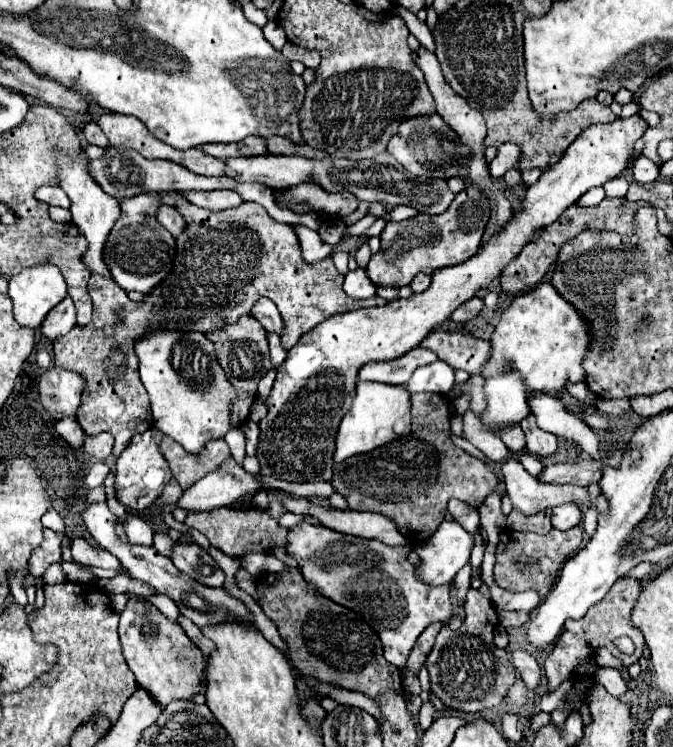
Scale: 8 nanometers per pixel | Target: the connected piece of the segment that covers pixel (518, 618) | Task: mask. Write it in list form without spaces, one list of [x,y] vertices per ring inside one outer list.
[[[505,611],[505,613],[499,613],[499,625],[501,627],[521,627],[529,621],[529,613],[511,613],[511,611]]]

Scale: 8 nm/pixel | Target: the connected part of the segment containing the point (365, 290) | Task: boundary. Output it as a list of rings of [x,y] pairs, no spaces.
[[[355,269],[349,271],[345,275],[345,283],[343,283],[343,291],[351,297],[351,299],[369,299],[375,295],[375,285],[371,283],[371,279],[367,277],[365,269]]]

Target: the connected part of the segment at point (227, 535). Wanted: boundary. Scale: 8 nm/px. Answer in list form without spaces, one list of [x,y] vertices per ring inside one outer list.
[[[271,491],[269,493],[269,509],[267,511],[259,511],[259,509],[229,509],[229,507],[221,507],[221,509],[215,509],[215,511],[205,511],[205,513],[199,513],[199,511],[191,511],[187,513],[185,517],[185,525],[189,529],[197,529],[201,531],[213,547],[221,549],[225,555],[229,557],[245,557],[247,553],[267,553],[275,547],[279,549],[285,549],[285,537],[287,537],[287,529],[281,527],[277,521],[279,521],[279,515],[285,513],[283,505],[281,505],[281,497],[285,497],[285,493],[281,491]]]

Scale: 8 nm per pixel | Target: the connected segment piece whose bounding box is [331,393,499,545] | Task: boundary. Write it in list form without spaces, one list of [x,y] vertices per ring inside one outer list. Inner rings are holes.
[[[433,393],[411,395],[413,431],[407,437],[391,441],[371,453],[355,455],[333,467],[331,485],[345,497],[349,509],[375,511],[391,517],[409,545],[423,543],[445,519],[447,501],[451,497],[471,507],[481,507],[487,495],[497,487],[497,473],[481,459],[457,449],[449,439],[449,397]],[[437,397],[437,405],[433,403]],[[415,489],[417,497],[413,497]]]

